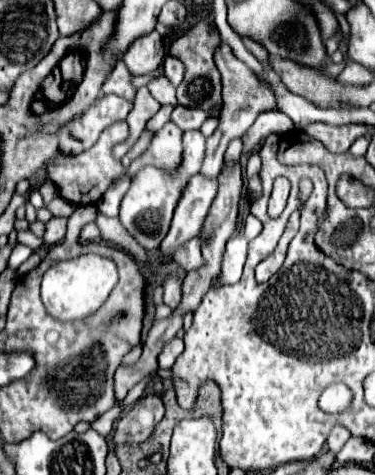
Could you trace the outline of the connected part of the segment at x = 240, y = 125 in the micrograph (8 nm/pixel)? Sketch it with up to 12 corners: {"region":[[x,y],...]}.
{"region":[[219,42],[223,82],[217,130],[201,172],[219,176],[223,152],[261,112],[279,110],[275,90]]}

